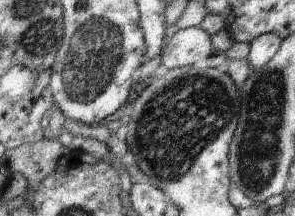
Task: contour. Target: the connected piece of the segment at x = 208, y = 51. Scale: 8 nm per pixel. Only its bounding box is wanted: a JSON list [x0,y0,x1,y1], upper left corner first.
[161,26,215,70]

